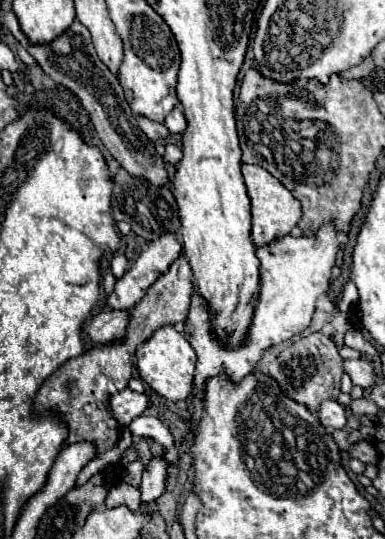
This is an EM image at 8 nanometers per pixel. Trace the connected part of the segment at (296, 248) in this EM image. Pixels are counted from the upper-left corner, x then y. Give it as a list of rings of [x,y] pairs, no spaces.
[[[321,226],[317,236],[301,236],[295,238],[291,234],[285,234],[281,238],[275,238],[273,242],[259,246],[257,258],[261,262],[259,274],[261,274],[261,290],[257,296],[253,320],[247,330],[247,338],[237,346],[229,348],[219,344],[219,338],[213,332],[211,326],[211,308],[207,300],[199,294],[197,288],[193,288],[191,294],[191,308],[189,316],[183,322],[183,334],[185,340],[193,346],[197,352],[197,370],[195,370],[195,380],[193,380],[193,392],[191,400],[205,400],[205,384],[209,378],[223,374],[231,384],[239,384],[247,374],[253,372],[257,362],[263,358],[265,350],[271,346],[277,346],[291,336],[301,334],[315,312],[315,300],[319,294],[327,292],[329,288],[329,276],[331,268],[335,266],[335,254],[339,250],[337,234],[333,226]]]

